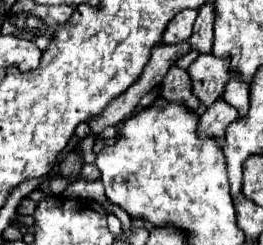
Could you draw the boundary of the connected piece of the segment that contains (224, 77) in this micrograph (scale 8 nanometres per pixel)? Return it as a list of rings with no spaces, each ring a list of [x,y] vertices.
[[[214,54],[198,56],[190,64],[188,72],[192,78],[192,90],[206,106],[222,96],[224,86],[228,82],[228,68],[230,60],[218,58]]]

